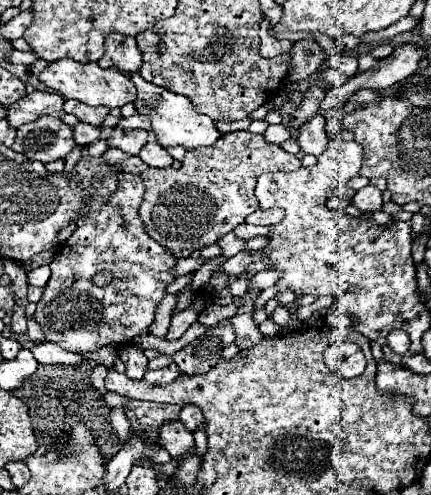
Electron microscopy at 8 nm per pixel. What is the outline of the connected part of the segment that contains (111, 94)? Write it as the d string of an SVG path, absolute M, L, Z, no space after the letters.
M58 59L54 63L48 63L46 69L42 69L40 81L50 89L60 91L60 95L64 99L76 99L76 101L82 101L82 103L92 105L92 107L104 105L108 109L114 109L114 107L122 107L126 103L132 103L136 97L136 87L128 75L122 75L114 67L112 69L100 69L98 63L82 65L82 63L72 61L72 59Z

